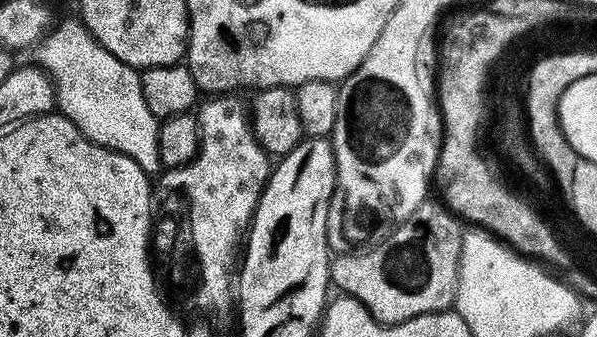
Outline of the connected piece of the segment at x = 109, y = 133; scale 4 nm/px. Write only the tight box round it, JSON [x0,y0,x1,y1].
[35,18,163,176]

